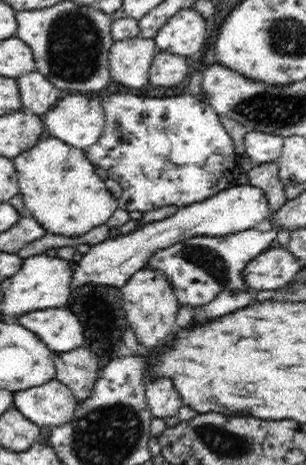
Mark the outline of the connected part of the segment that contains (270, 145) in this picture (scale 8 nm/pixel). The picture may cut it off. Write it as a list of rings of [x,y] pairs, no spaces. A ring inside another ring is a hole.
[[[260,131],[247,132],[244,137],[245,151],[257,164],[276,162],[281,157],[284,139]]]

